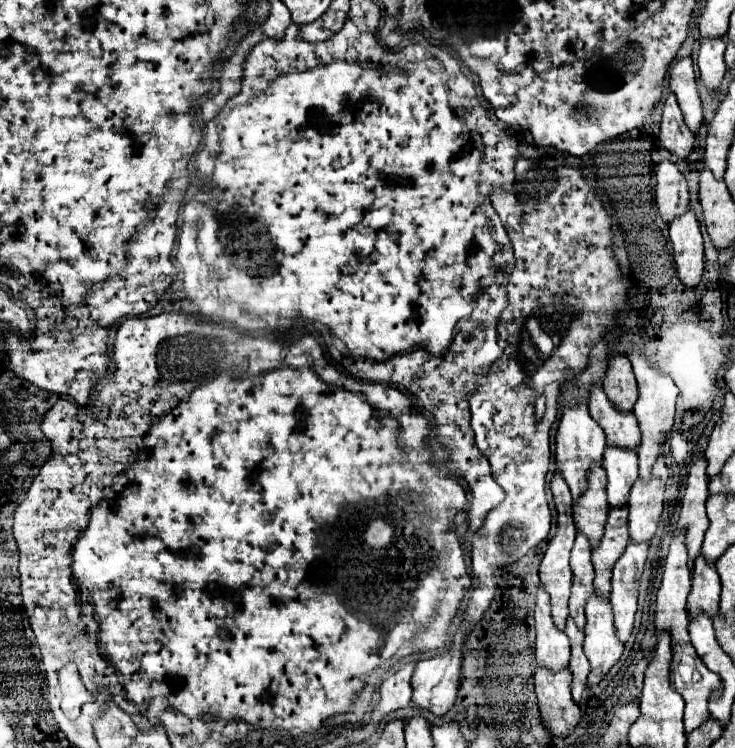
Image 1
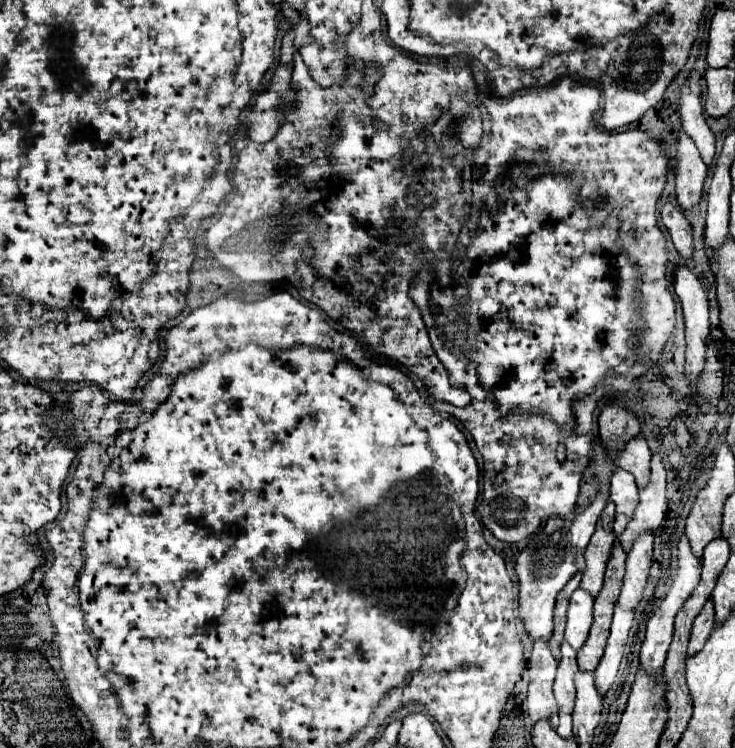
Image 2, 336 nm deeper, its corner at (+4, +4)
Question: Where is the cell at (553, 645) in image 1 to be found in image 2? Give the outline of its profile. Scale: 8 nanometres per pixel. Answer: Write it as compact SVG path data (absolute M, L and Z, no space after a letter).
M537 640L533 646L533 656L529 658L527 712L531 722L549 718L553 728L557 724L557 702L553 696L555 674L557 674L557 660L553 658L545 640Z

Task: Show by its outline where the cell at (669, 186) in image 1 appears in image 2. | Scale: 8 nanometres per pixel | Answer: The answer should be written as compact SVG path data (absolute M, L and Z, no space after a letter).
M667 202L663 208L661 208L661 220L665 224L665 228L669 230L671 234L671 240L673 240L673 246L675 250L683 256L683 258L691 258L693 254L693 238L691 238L691 226L687 222L687 218L683 216L681 208Z

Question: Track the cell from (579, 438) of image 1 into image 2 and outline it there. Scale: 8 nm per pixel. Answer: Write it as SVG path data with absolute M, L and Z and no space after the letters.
M597 492L593 502L583 508L575 518L571 520L547 520L541 530L537 530L525 550L517 558L517 578L519 578L519 610L521 618L525 622L527 634L537 640L549 640L553 632L553 606L555 596L559 590L575 576L575 572L583 570L585 558L583 552L591 540L591 534L595 532L595 524L599 514L603 512L609 496L605 492Z

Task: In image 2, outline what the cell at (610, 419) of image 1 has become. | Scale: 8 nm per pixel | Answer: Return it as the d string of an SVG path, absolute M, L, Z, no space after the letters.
M643 436L631 438L623 450L613 452L615 466L631 472L639 488L643 488L649 480L649 460L651 460L651 450Z

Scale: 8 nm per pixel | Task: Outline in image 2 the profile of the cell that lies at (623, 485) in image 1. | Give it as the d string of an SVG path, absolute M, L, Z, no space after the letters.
M615 468L613 476L611 476L609 492L611 492L611 500L617 506L617 514L615 514L615 520L613 520L613 530L615 530L617 536L621 536L623 528L627 526L627 520L631 520L631 512L635 510L635 504L639 502L635 478L629 472L625 472L621 468Z

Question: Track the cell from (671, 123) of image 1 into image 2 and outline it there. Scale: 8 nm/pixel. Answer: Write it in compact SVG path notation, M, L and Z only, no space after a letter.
M681 130L677 138L677 156L675 156L675 190L677 202L683 208L695 206L701 200L703 182L707 176L707 166L699 156L693 140Z

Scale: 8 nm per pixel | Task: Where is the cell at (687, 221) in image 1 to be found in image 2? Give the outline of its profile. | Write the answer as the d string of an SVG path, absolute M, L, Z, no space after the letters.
M683 264L675 272L675 294L681 300L685 316L685 338L687 338L687 364L685 372L691 382L703 372L705 362L705 338L709 334L709 302L701 288L699 278Z

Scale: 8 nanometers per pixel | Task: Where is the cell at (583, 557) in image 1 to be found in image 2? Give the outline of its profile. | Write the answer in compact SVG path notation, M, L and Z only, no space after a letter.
M577 588L569 600L569 610L567 610L567 628L565 628L565 640L579 650L589 634L593 622L593 596Z

